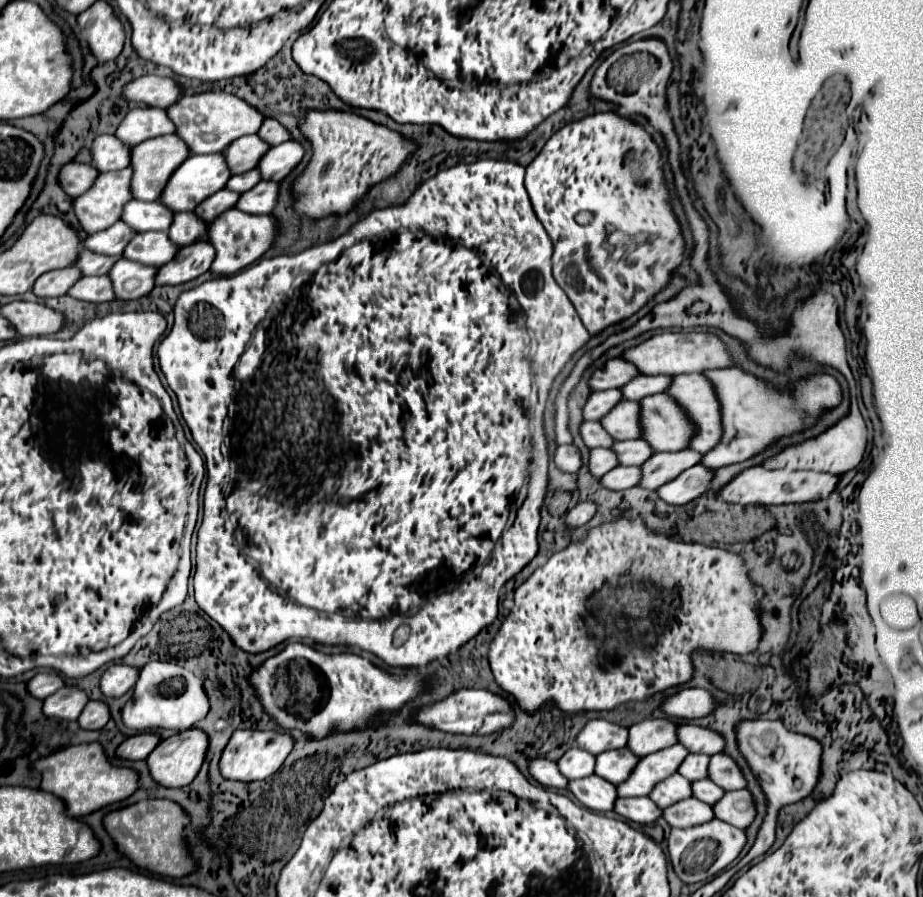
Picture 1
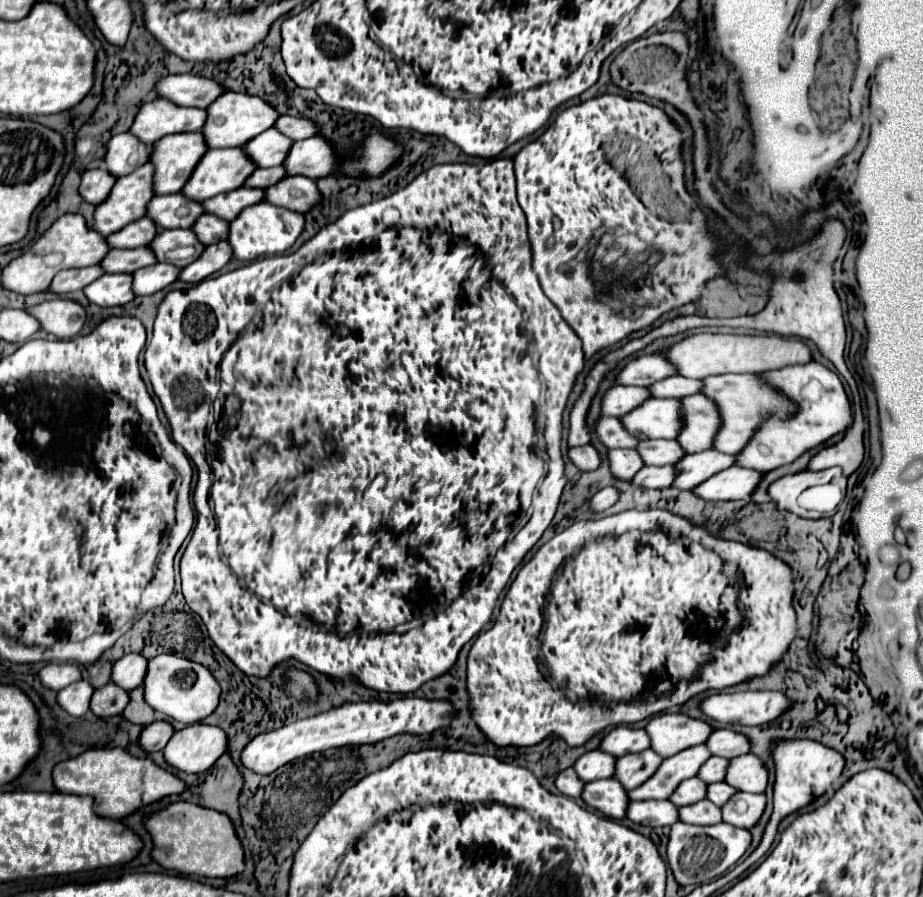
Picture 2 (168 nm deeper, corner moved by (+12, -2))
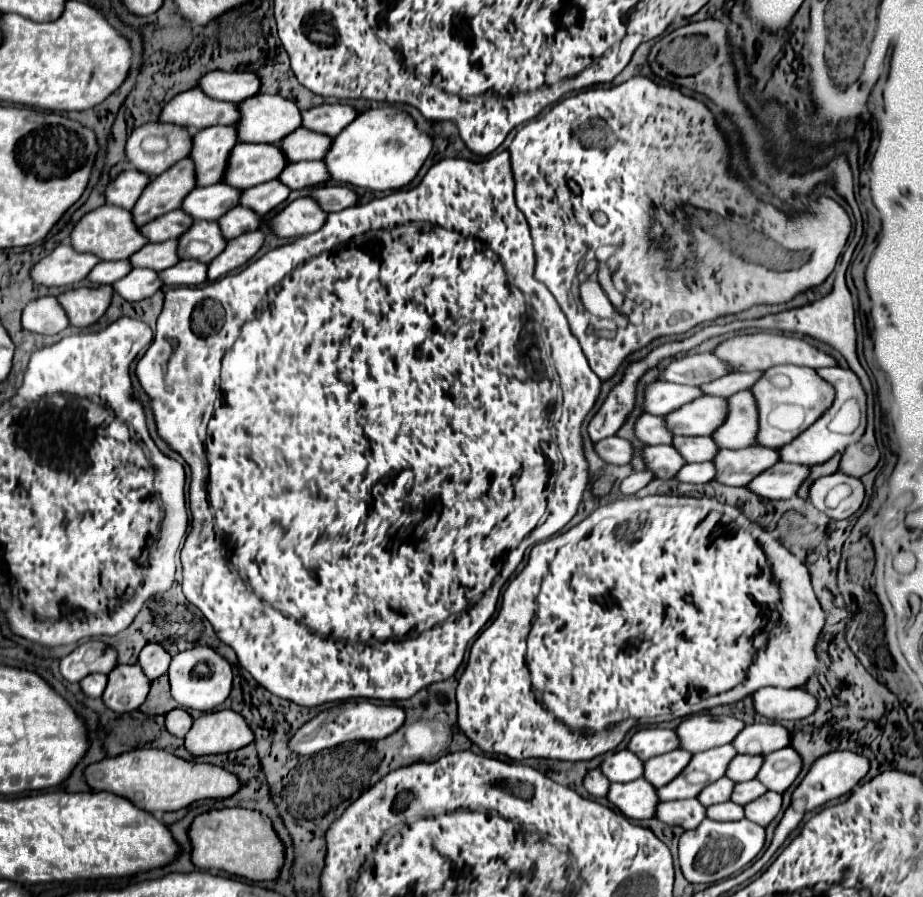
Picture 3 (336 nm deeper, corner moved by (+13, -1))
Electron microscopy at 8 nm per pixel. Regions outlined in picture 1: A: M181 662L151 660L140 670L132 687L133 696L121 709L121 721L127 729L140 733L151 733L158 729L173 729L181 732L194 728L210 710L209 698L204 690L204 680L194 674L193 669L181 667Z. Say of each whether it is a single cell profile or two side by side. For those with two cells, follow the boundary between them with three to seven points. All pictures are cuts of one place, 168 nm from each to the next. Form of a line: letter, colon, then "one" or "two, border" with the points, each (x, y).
A: one

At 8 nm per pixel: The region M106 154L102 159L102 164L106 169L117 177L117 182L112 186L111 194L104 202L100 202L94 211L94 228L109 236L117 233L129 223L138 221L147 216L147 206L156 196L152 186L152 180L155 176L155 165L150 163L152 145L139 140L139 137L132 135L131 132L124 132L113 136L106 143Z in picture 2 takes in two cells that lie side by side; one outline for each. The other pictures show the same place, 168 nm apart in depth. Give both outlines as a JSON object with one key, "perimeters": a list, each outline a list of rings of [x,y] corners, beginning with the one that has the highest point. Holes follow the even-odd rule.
{"perimeters":[[[[131,132],[113,136],[107,141],[106,149],[102,164],[117,178],[133,173],[134,169],[150,162],[152,153],[152,145],[139,140]]],[[[147,162],[143,166],[139,166],[138,169],[134,169],[133,173],[125,174],[123,177],[119,177],[115,185],[112,186],[111,194],[108,194],[108,198],[104,202],[100,202],[96,206],[94,211],[94,228],[102,233],[102,235],[109,236],[113,233],[117,233],[129,223],[138,221],[139,219],[147,216],[147,206],[152,201],[152,197],[156,196],[154,188],[152,186],[152,180],[155,176],[155,165]]]]}

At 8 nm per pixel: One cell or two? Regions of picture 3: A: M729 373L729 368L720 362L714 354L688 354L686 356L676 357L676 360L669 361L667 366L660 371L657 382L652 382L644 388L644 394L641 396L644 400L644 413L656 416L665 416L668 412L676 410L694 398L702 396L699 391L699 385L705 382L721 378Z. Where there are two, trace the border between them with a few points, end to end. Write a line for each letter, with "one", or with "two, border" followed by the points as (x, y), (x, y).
A: two, border (660, 380), (679, 383), (698, 387)

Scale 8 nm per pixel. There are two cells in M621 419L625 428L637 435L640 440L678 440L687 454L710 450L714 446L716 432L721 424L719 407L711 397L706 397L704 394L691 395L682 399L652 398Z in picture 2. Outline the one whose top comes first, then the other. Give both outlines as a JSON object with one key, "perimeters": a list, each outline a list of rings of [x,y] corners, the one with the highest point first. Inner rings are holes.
{"perimeters":[[[[704,394],[682,398],[684,427],[676,437],[687,454],[708,451],[714,446],[720,428],[719,407]]],[[[652,398],[621,417],[625,428],[640,440],[676,440],[684,427],[680,398]]]]}

